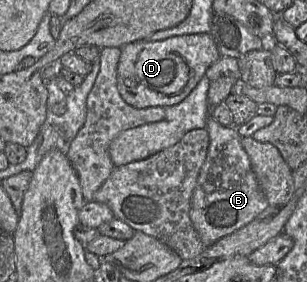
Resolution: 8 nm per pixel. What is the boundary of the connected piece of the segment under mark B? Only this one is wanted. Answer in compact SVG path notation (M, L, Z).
M210 108L210 116L207 120L206 128L209 133L209 148L208 148L208 152L207 152L207 157L205 159L204 164L201 167L201 170L200 170L200 173L199 173L199 176L197 179L197 184L196 184L195 189L192 194L191 205L190 205L190 218L191 218L191 221L192 221L192 224L195 228L195 230L199 234L199 237L200 237L202 243L205 245L205 247L209 247L209 246L213 245L215 242L217 242L219 239L221 239L222 237L233 233L234 231L242 228L243 226L245 226L246 224L251 222L261 212L263 212L266 208L269 207L269 203L268 203L268 201L267 201L267 199L266 199L266 197L265 197L265 195L259 185L259 182L256 178L256 175L254 174L254 172L252 170L249 156L242 146L242 141L241 141L242 137L237 132L236 127L224 126L224 125L220 124L217 120L215 120L211 116L211 108Z

